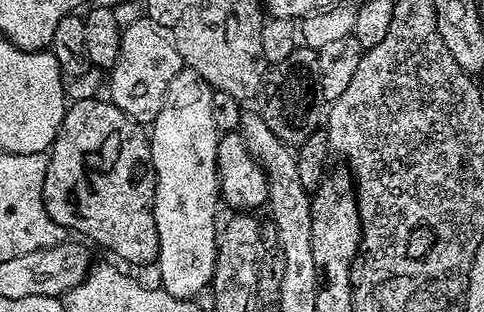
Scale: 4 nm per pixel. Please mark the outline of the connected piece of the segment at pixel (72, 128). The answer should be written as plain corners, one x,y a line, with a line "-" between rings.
107,99
69,103
56,141
48,152
48,169
44,179
44,205
52,221
69,233
77,232
80,235
77,237
113,252
117,261
151,265
158,254
158,226
154,226
152,213
155,193
152,146
145,125
130,119

